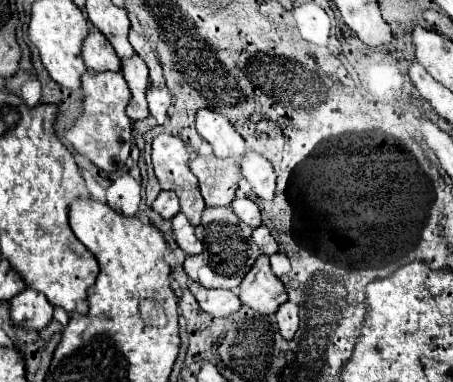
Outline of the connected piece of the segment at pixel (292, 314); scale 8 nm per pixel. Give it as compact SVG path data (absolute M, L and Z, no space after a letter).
M290 300L286 304L282 304L282 308L278 308L278 312L276 312L276 322L278 322L280 334L286 340L294 338L294 334L298 330L298 304L294 304Z

